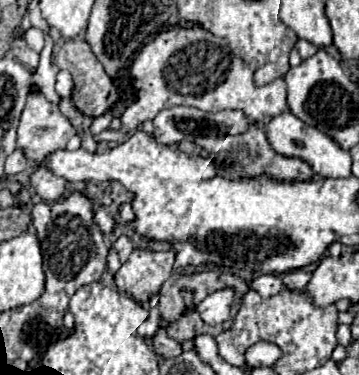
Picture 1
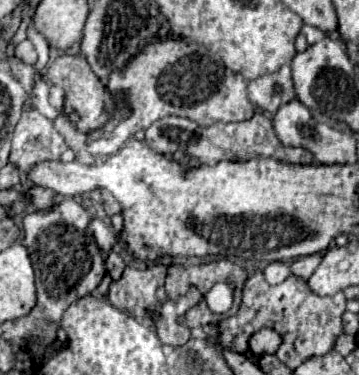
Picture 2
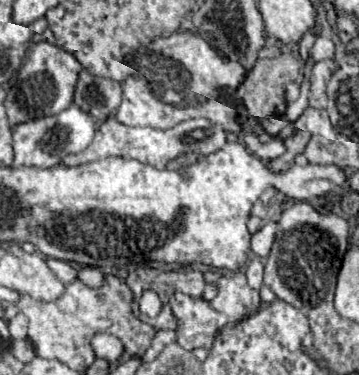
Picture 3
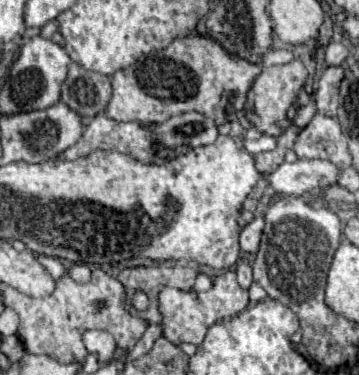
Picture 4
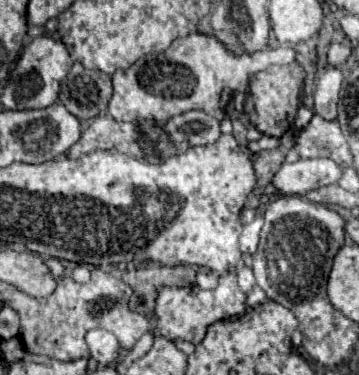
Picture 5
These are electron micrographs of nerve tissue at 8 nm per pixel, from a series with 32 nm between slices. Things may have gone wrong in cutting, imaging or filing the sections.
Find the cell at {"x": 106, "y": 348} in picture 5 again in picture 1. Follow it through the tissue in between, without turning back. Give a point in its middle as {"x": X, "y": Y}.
{"x": 264, "y": 355}

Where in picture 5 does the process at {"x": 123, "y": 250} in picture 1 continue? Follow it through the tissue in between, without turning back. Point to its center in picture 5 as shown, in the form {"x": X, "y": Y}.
{"x": 246, "y": 280}

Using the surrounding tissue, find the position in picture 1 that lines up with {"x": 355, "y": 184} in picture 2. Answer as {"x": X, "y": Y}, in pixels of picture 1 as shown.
{"x": 349, "y": 197}

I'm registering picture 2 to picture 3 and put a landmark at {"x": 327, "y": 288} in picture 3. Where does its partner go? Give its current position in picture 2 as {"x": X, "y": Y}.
{"x": 42, "y": 284}

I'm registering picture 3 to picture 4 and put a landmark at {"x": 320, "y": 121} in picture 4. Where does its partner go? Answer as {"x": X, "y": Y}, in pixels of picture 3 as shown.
{"x": 309, "y": 117}

